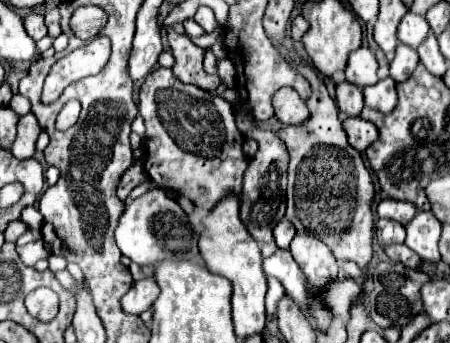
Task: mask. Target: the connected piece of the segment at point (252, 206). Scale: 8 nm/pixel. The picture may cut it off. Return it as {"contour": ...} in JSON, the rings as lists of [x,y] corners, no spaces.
{"contour":[[[242,116],[240,130],[258,142],[258,152],[250,158],[244,172],[244,186],[240,194],[240,218],[254,240],[272,242],[274,226],[284,218],[286,212],[286,170],[288,170],[288,150],[284,142],[272,130],[258,130],[254,120]]]}

